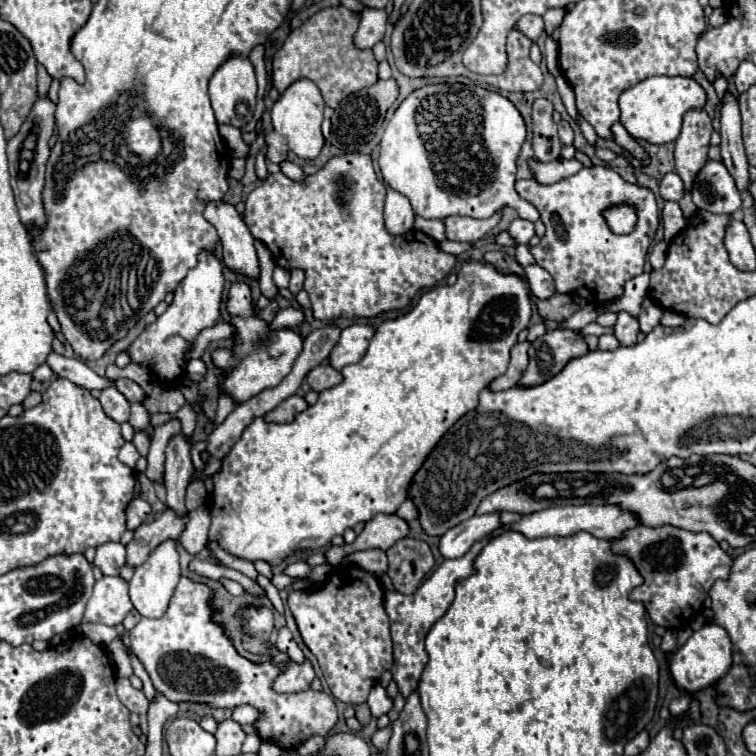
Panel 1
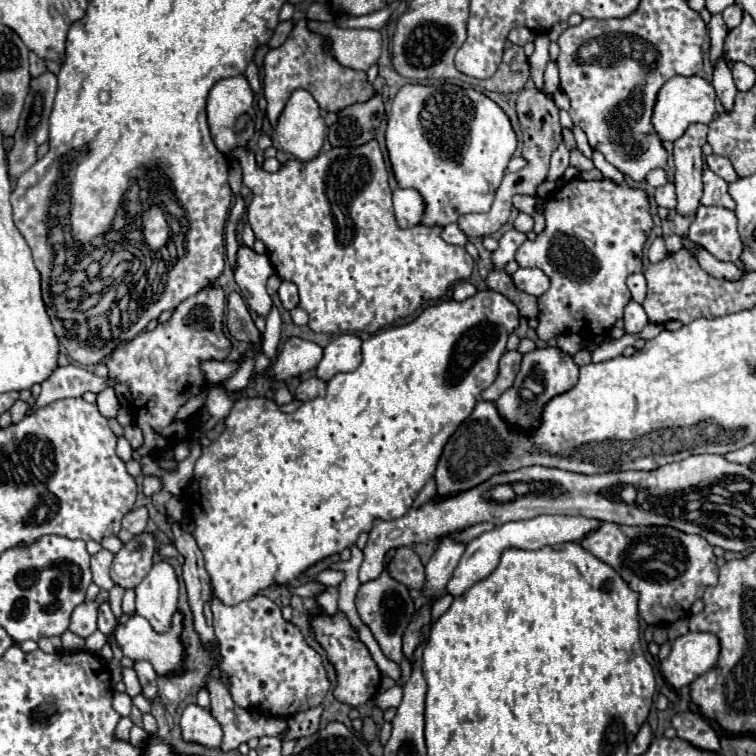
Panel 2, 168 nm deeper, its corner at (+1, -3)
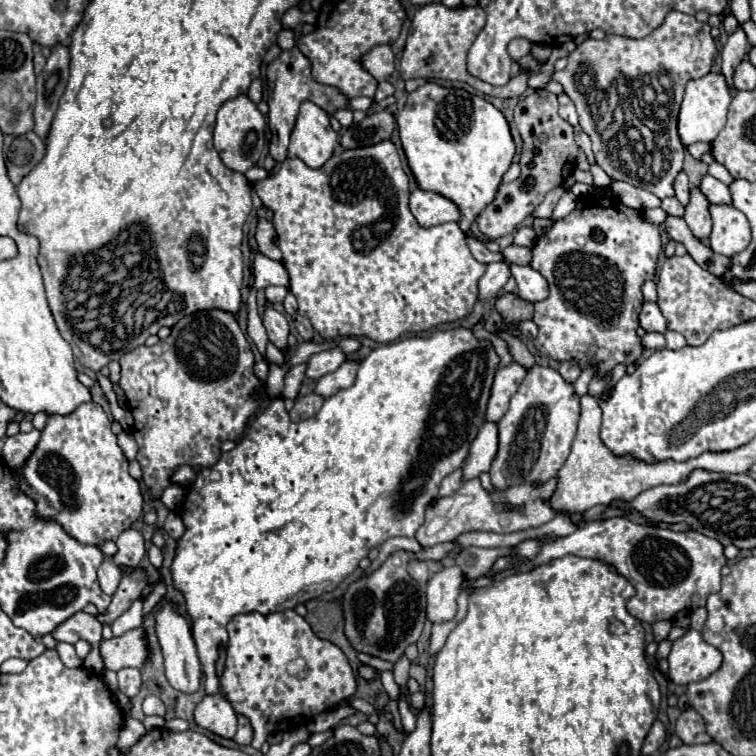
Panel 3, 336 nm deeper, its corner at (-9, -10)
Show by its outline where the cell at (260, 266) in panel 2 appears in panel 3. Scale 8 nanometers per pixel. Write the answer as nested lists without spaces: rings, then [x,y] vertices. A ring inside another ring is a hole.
[[[267,308],[263,312],[263,324],[267,328],[267,336],[269,336],[269,342],[275,344],[279,350],[287,352],[287,336],[289,336],[289,324],[285,320],[283,314],[279,314],[277,310],[273,308]]]

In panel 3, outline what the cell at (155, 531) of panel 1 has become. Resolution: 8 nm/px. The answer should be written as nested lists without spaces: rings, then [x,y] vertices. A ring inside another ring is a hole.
[[[133,570],[133,574],[125,574],[121,578],[117,592],[111,596],[111,604],[109,604],[107,612],[97,614],[97,620],[101,624],[113,624],[113,620],[117,620],[135,600],[141,598],[141,590],[145,584],[147,584],[147,578],[145,578],[143,570]]]

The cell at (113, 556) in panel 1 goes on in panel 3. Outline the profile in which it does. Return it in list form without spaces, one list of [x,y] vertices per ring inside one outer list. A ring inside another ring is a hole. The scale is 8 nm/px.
[[[105,558],[103,564],[99,566],[99,586],[105,594],[113,594],[115,588],[119,586],[119,580],[123,576],[123,572],[119,570],[119,566],[111,560],[111,558]]]

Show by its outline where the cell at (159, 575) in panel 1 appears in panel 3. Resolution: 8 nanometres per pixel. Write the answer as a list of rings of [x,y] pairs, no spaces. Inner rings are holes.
[[[163,602],[161,610],[155,614],[155,628],[157,628],[157,638],[163,650],[163,658],[165,658],[165,672],[167,672],[167,680],[169,684],[185,694],[193,694],[199,690],[201,686],[201,664],[197,658],[197,650],[195,650],[195,642],[189,630],[187,620],[177,612],[177,606],[171,602]]]

